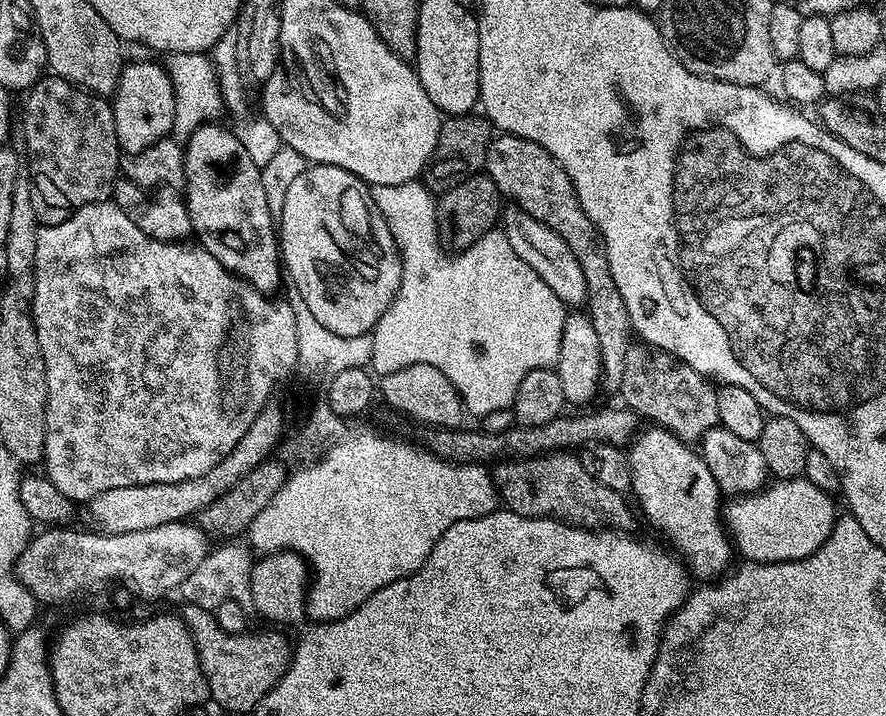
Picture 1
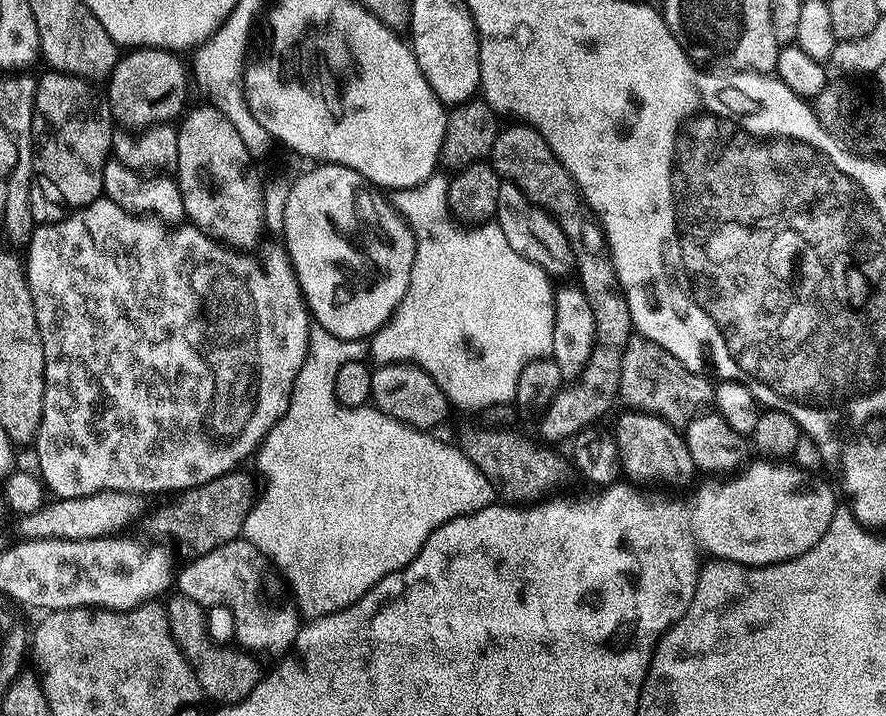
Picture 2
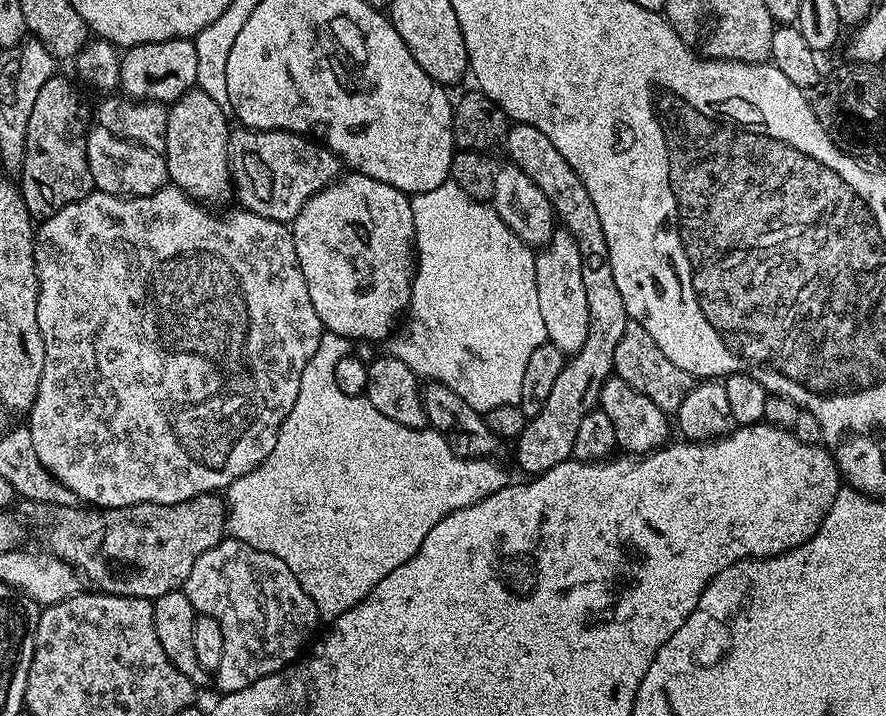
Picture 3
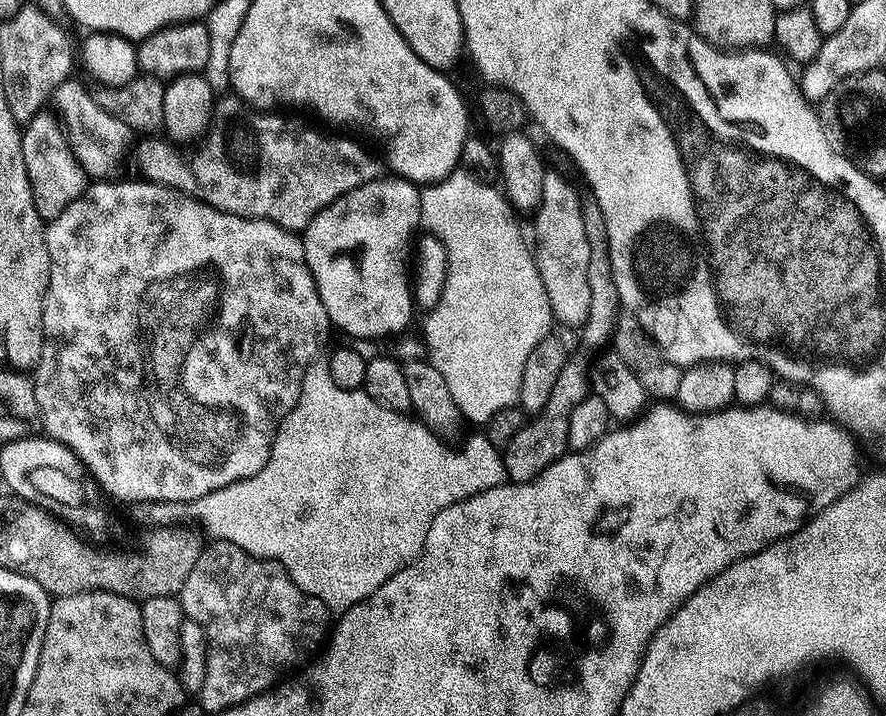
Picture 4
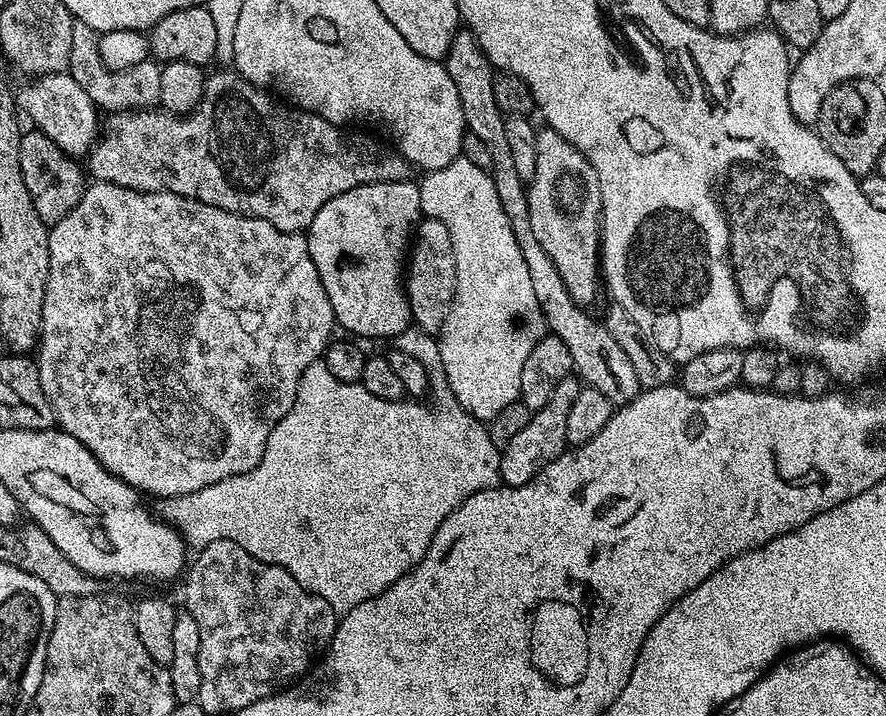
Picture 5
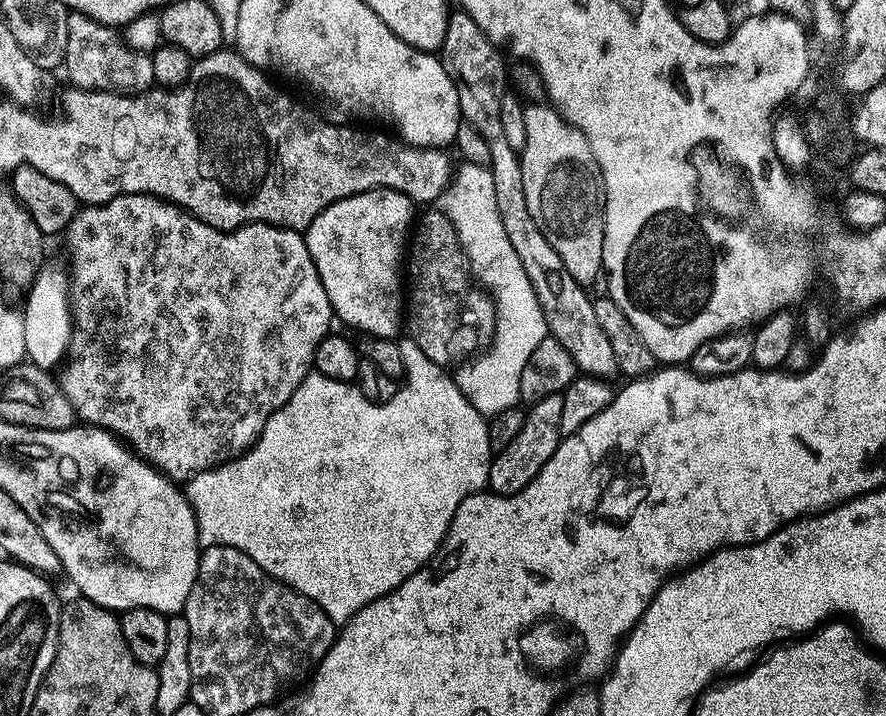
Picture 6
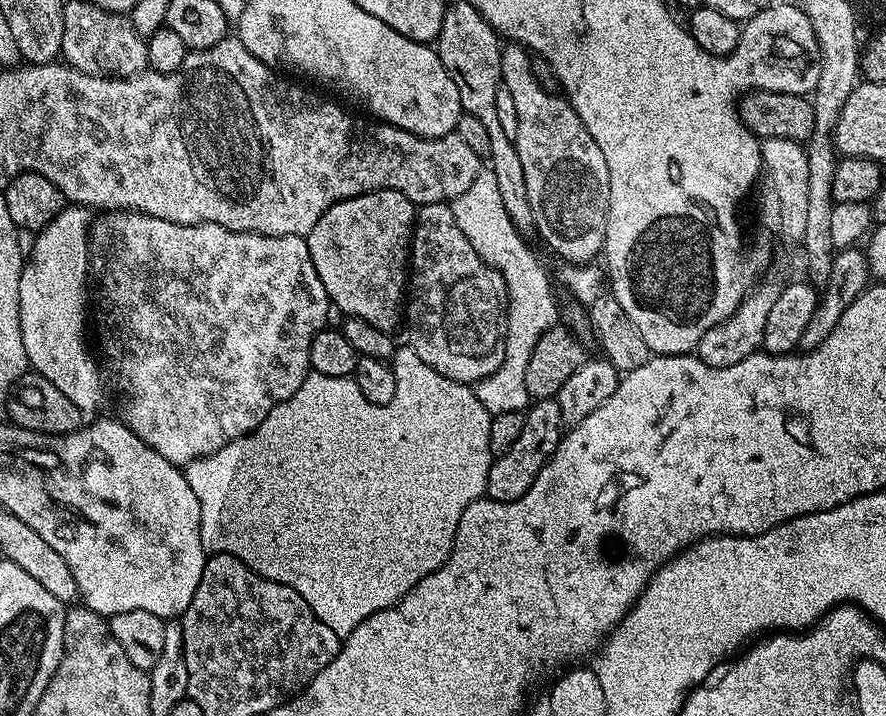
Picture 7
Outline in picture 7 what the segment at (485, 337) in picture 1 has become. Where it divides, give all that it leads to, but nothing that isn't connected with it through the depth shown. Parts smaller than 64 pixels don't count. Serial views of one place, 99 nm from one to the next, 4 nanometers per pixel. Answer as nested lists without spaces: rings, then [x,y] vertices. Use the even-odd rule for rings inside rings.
[[[481,170],[478,178],[470,182],[470,188],[458,194],[458,198],[451,201],[450,207],[454,222],[458,222],[458,230],[466,234],[470,246],[478,250],[478,254],[491,268],[497,268],[503,274],[508,287],[504,361],[498,370],[494,370],[494,374],[476,381],[476,397],[493,416],[507,411],[524,412],[530,404],[526,390],[526,366],[530,363],[530,354],[534,354],[538,338],[542,338],[546,330],[557,327],[562,316],[561,305],[556,305],[552,280],[548,277],[543,262],[536,257],[535,250],[524,241],[527,239],[514,226],[510,214],[506,212],[498,182],[490,170]]]

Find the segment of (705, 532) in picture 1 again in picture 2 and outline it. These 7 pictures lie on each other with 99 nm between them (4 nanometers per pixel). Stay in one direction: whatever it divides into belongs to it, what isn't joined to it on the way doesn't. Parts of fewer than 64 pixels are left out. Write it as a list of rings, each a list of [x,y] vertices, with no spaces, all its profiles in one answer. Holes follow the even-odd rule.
[[[624,410],[616,420],[614,435],[618,446],[620,470],[629,481],[644,482],[640,480],[648,480],[651,476],[661,476],[664,480],[684,480],[691,472],[697,471],[683,435],[675,426],[654,414]]]

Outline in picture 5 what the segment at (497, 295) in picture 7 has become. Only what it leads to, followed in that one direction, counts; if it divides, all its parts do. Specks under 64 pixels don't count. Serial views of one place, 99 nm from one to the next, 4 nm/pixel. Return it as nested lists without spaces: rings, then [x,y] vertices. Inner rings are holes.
[[[421,219],[414,229],[410,251],[406,256],[406,295],[408,308],[412,311],[411,323],[429,334],[439,333],[440,327],[444,325],[448,307],[452,305],[455,289],[456,267],[450,234],[446,226],[442,226],[442,222]]]

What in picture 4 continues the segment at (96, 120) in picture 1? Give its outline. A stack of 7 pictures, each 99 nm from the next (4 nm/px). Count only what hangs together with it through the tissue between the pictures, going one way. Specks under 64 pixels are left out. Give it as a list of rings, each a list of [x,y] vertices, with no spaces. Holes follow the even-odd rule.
[[[41,110],[22,128],[22,158],[26,158],[26,174],[30,174],[34,206],[38,206],[38,214],[45,222],[58,218],[58,214],[77,200],[86,187],[82,166],[68,145],[68,133],[63,123],[53,116],[48,110]]]

